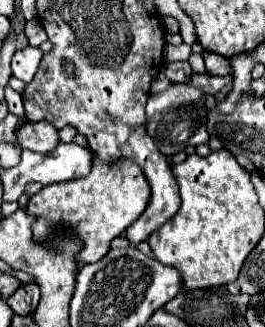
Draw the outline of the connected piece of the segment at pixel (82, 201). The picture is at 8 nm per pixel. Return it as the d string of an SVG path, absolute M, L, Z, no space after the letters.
M94 154L94 164L86 178L44 186L30 198L26 212L36 218L32 226L36 244L52 246L58 236L76 238L82 242L82 250L76 254L76 262L90 264L98 262L110 250L110 242L120 236L134 220L138 220L148 204L148 198L150 186L134 162L120 160L116 164L106 164Z

